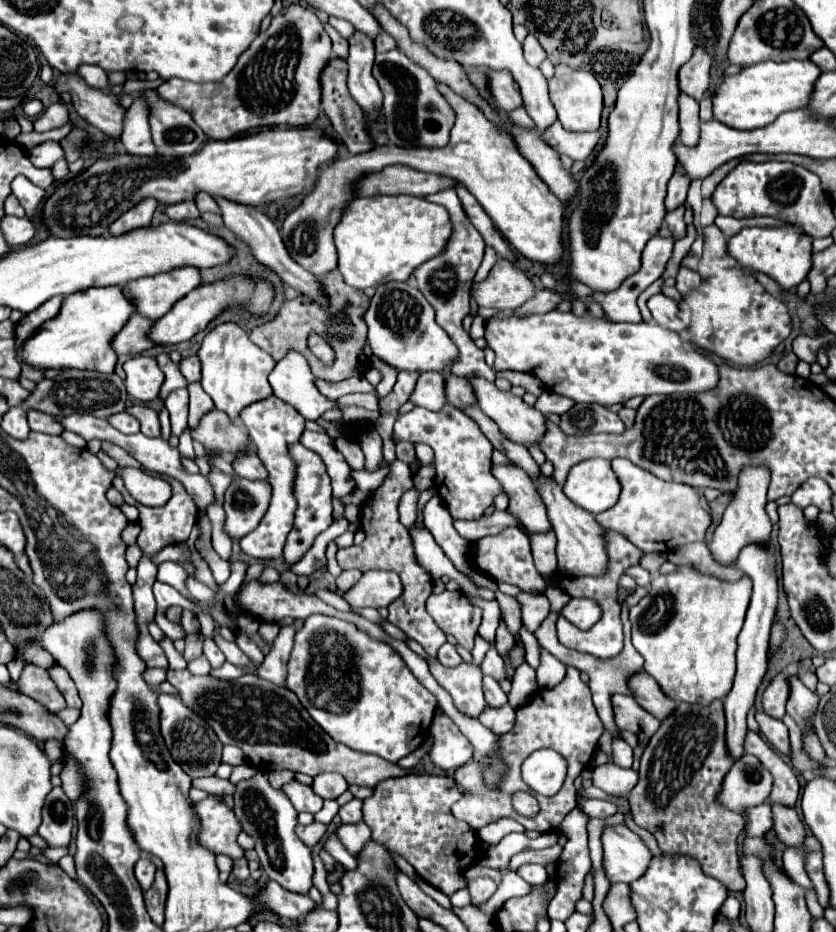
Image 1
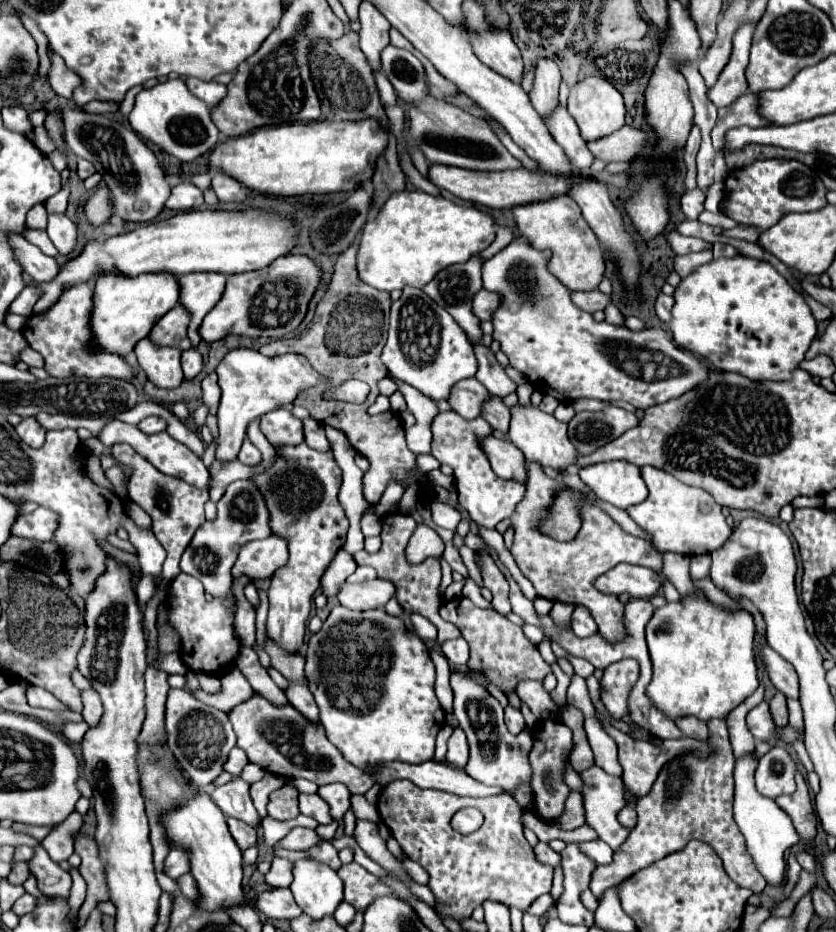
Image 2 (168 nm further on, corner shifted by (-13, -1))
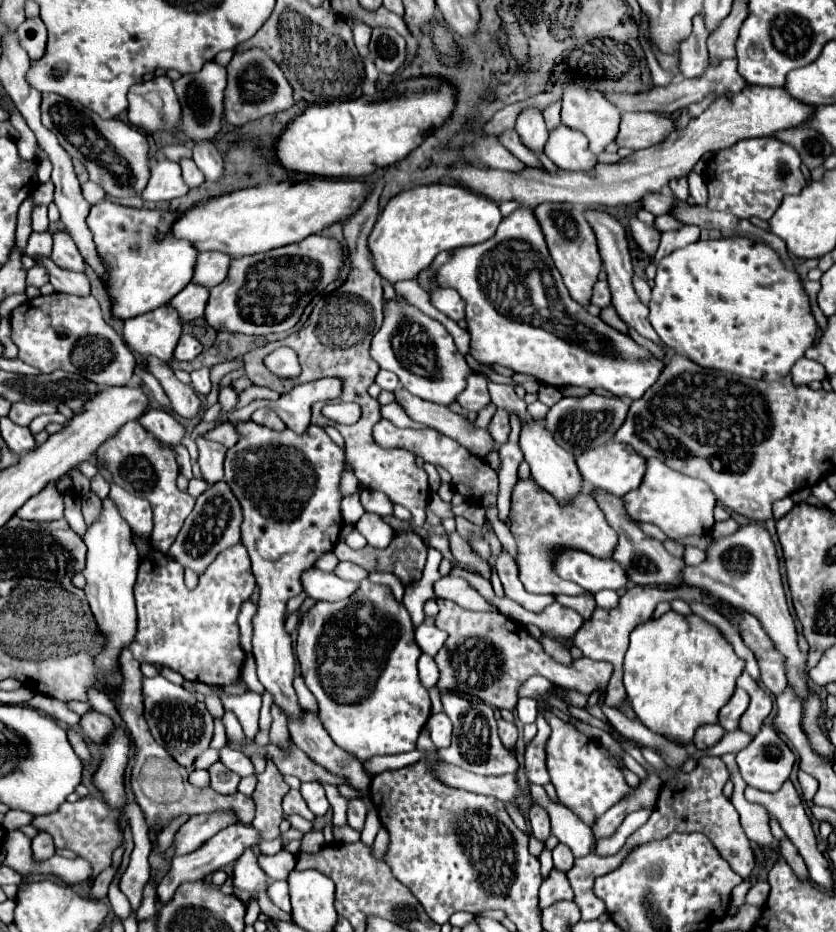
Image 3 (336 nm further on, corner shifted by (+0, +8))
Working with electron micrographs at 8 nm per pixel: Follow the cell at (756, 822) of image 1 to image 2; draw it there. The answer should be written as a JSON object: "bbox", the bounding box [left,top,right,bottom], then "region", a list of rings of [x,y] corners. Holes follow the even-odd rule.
{"bbox":[734,751,800,885],"region":[[[750,751],[742,757],[736,757],[734,767],[734,781],[736,781],[736,793],[734,793],[734,821],[738,823],[742,835],[746,837],[748,853],[758,869],[758,873],[766,879],[768,885],[782,885],[786,881],[786,859],[784,853],[800,841],[800,835],[796,833],[792,819],[786,811],[782,811],[774,799],[764,797],[754,787],[754,771],[758,767],[758,755],[756,751]]]}

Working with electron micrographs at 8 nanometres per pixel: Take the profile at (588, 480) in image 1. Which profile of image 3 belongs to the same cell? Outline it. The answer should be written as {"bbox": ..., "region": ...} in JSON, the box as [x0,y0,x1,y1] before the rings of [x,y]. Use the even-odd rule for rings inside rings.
{"bbox":[577,442,645,496],"region":[[[609,442],[605,446],[597,446],[585,454],[581,454],[581,458],[577,458],[577,466],[581,470],[581,476],[585,482],[589,482],[591,486],[601,486],[603,490],[609,490],[611,494],[617,496],[625,496],[627,492],[639,488],[643,476],[645,476],[645,458],[639,456],[633,446],[629,444],[621,444],[621,442]]]}

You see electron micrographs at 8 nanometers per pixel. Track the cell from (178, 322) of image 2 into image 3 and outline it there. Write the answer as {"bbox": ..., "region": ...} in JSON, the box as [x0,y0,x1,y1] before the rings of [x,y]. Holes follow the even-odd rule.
{"bbox":[169,282,209,320],"region":[[[191,282],[169,304],[179,312],[181,320],[195,320],[205,314],[207,300],[209,300],[209,288]]]}

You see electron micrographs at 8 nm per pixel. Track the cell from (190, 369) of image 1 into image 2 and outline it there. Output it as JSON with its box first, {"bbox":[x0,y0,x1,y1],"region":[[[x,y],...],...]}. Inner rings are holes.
{"bbox":[202,373,220,415],"region":[[[208,373],[202,381],[202,399],[204,405],[208,407],[208,415],[216,415],[218,413],[218,401],[220,401],[220,387],[218,387],[218,377],[216,373]]]}

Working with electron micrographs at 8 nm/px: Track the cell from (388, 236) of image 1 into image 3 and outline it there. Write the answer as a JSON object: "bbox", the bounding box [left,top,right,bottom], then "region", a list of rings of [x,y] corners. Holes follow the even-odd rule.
{"bbox":[369,184,503,284],"region":[[[431,184],[405,190],[391,198],[369,236],[375,266],[391,284],[417,278],[443,250],[481,244],[495,236],[503,220],[499,204],[463,184]]]}

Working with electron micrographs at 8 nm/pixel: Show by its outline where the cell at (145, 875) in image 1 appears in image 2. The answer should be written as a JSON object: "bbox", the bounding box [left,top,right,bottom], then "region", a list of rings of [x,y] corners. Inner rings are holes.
{"bbox":[164,849,188,879],"region":[[[172,849],[166,859],[164,859],[164,875],[168,875],[170,879],[180,877],[182,873],[188,873],[188,859],[186,853],[180,849]]]}

